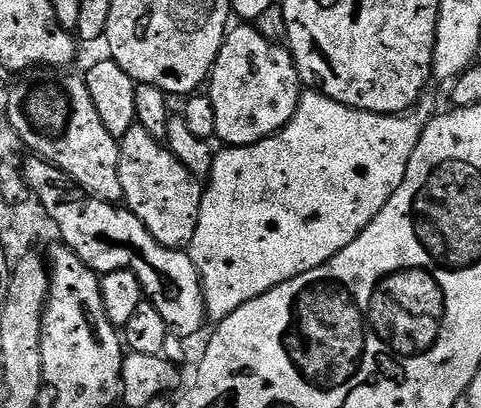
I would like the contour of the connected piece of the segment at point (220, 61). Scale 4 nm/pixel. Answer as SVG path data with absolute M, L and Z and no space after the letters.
M241 23L238 26L238 29L233 27L226 32L225 41L207 82L207 95L215 107L216 140L225 141L221 143L229 147L253 145L256 141L278 133L295 115L303 92L301 77L297 74L293 54L288 48L276 41L269 41L252 24Z

